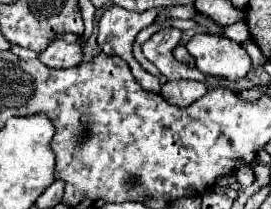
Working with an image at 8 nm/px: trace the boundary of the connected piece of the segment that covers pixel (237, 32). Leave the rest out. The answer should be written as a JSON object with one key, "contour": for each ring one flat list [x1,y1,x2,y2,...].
{"contour":[[244,21,237,22,231,26,221,27,215,22,225,36,238,42,244,43,251,38,247,24]]}

